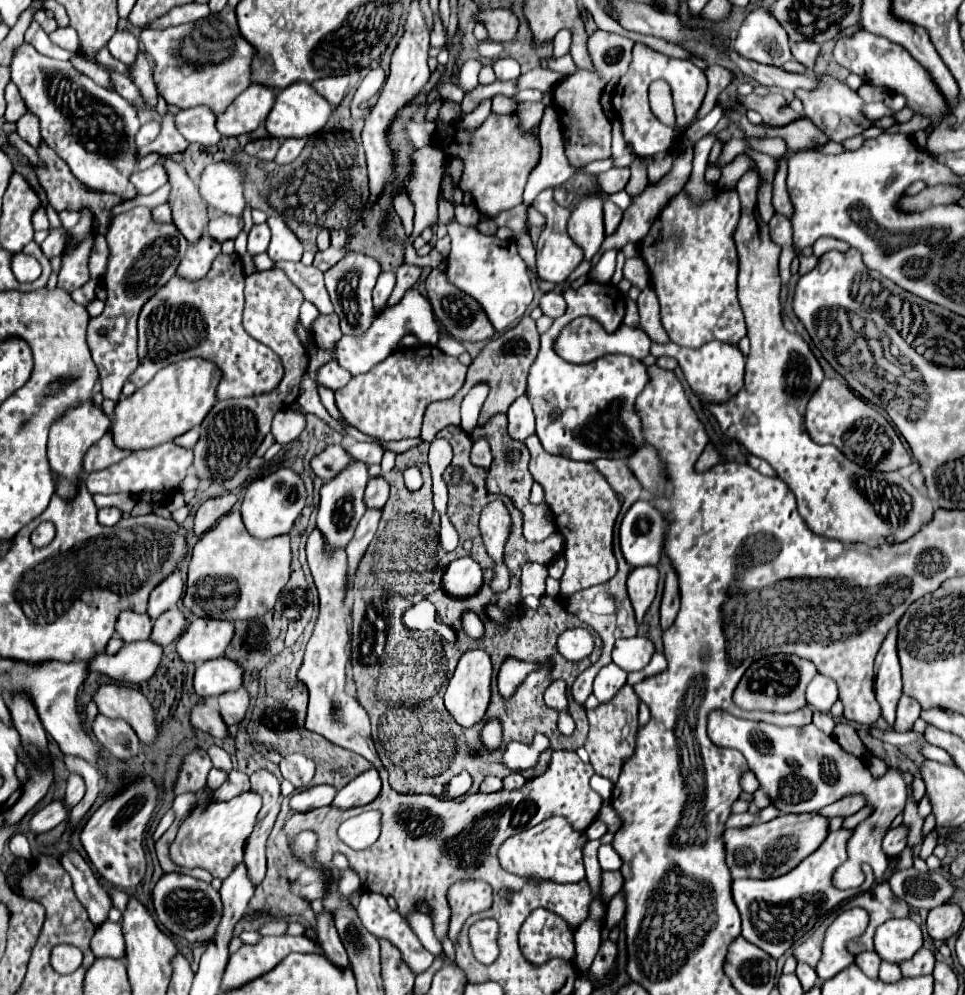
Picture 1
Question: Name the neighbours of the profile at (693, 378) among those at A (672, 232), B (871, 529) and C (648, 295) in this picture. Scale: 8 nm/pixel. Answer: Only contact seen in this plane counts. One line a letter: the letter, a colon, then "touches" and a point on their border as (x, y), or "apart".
A: touches (702, 344)
B: touches (736, 392)
C: touches (660, 342)

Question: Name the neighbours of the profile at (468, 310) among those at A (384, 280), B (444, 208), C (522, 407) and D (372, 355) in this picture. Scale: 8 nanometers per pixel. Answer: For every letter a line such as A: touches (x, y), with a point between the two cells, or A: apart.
A: apart
B: apart
C: apart
D: touches (433, 313)

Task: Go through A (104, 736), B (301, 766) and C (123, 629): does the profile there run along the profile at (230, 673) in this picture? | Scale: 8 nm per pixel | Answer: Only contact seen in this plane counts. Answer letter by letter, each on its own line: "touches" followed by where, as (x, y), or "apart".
A: apart
B: apart
C: apart

